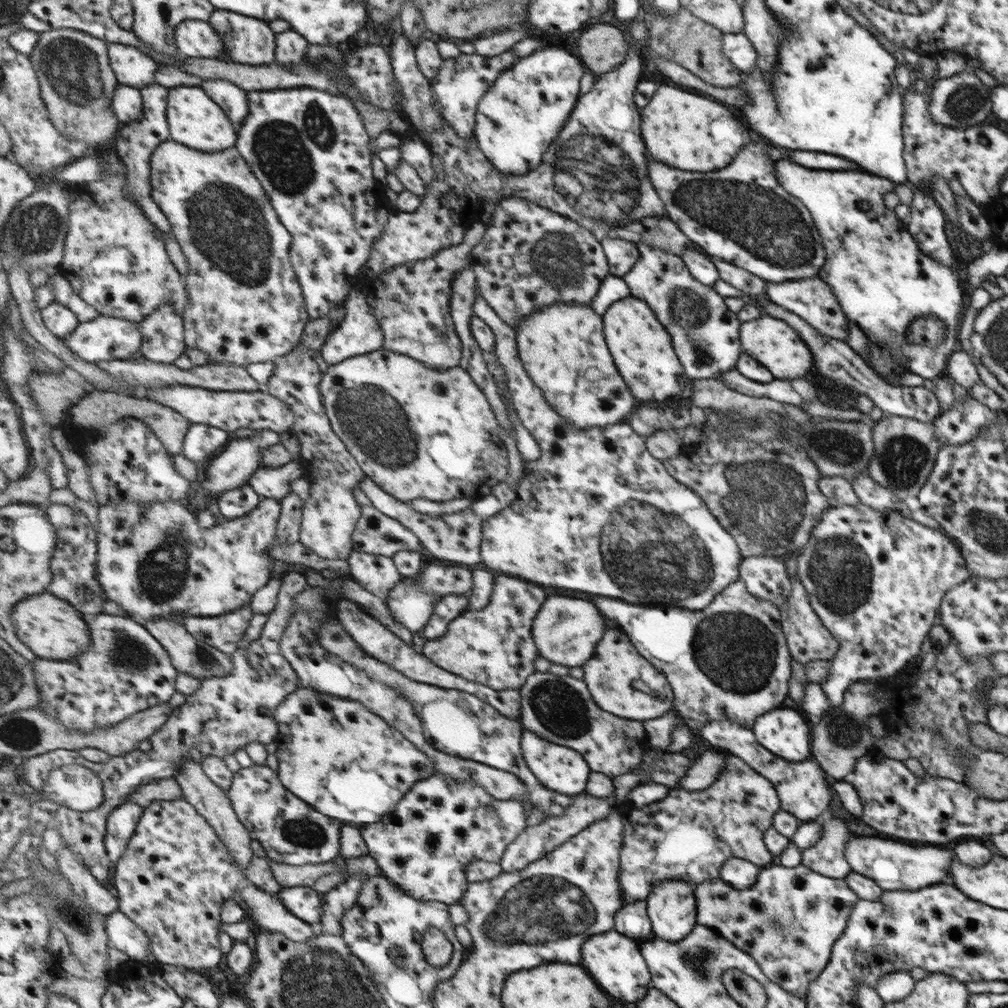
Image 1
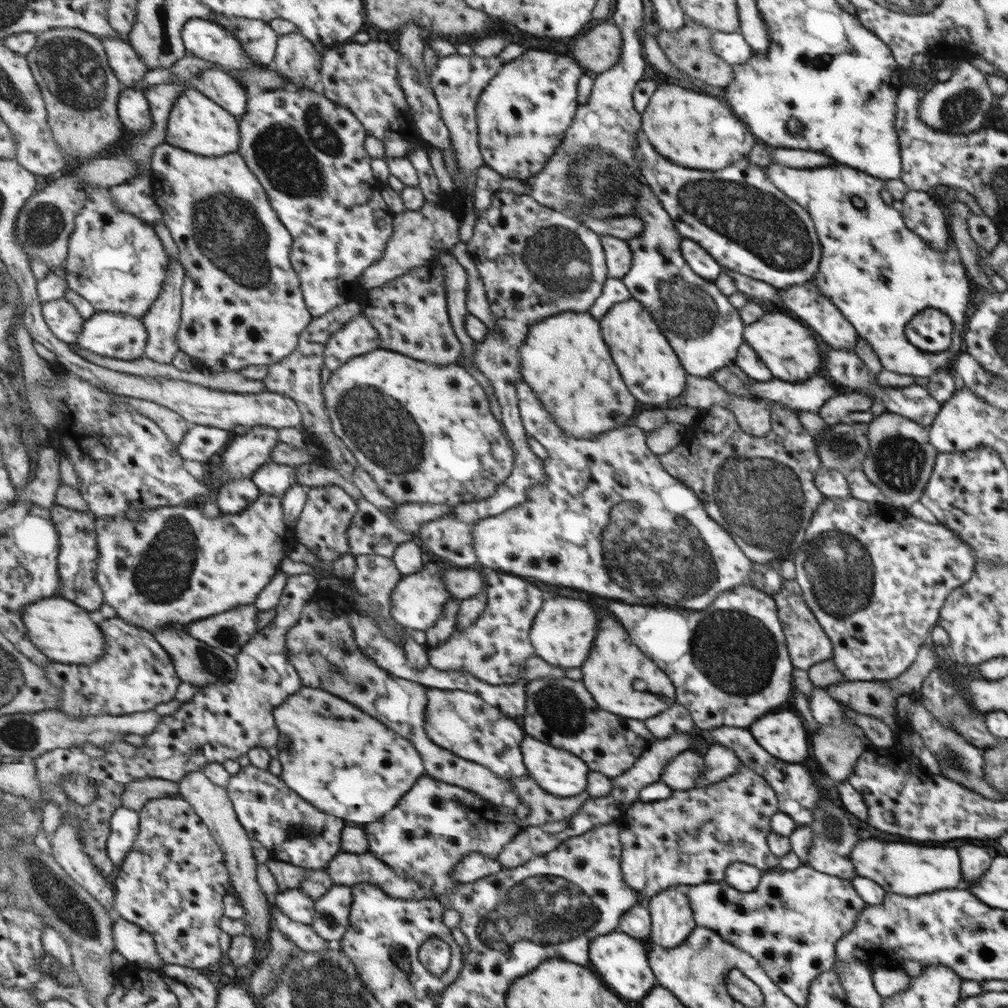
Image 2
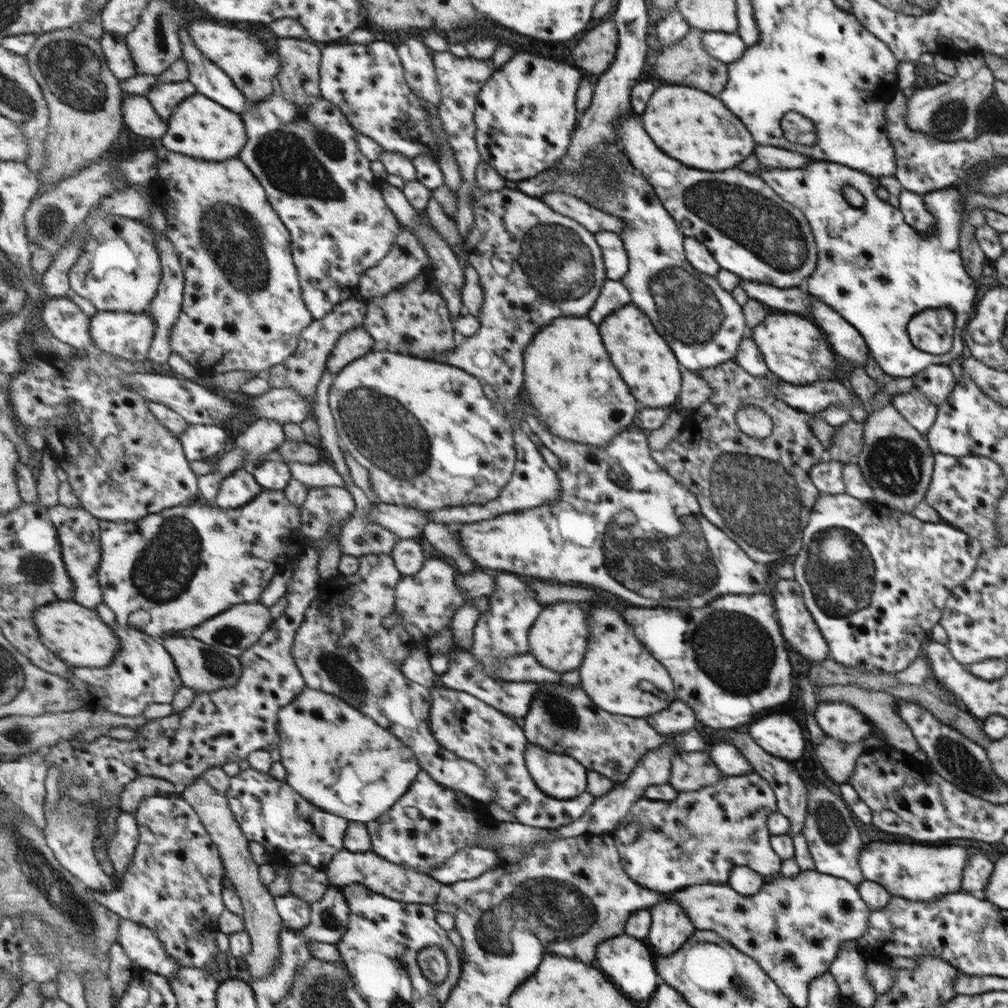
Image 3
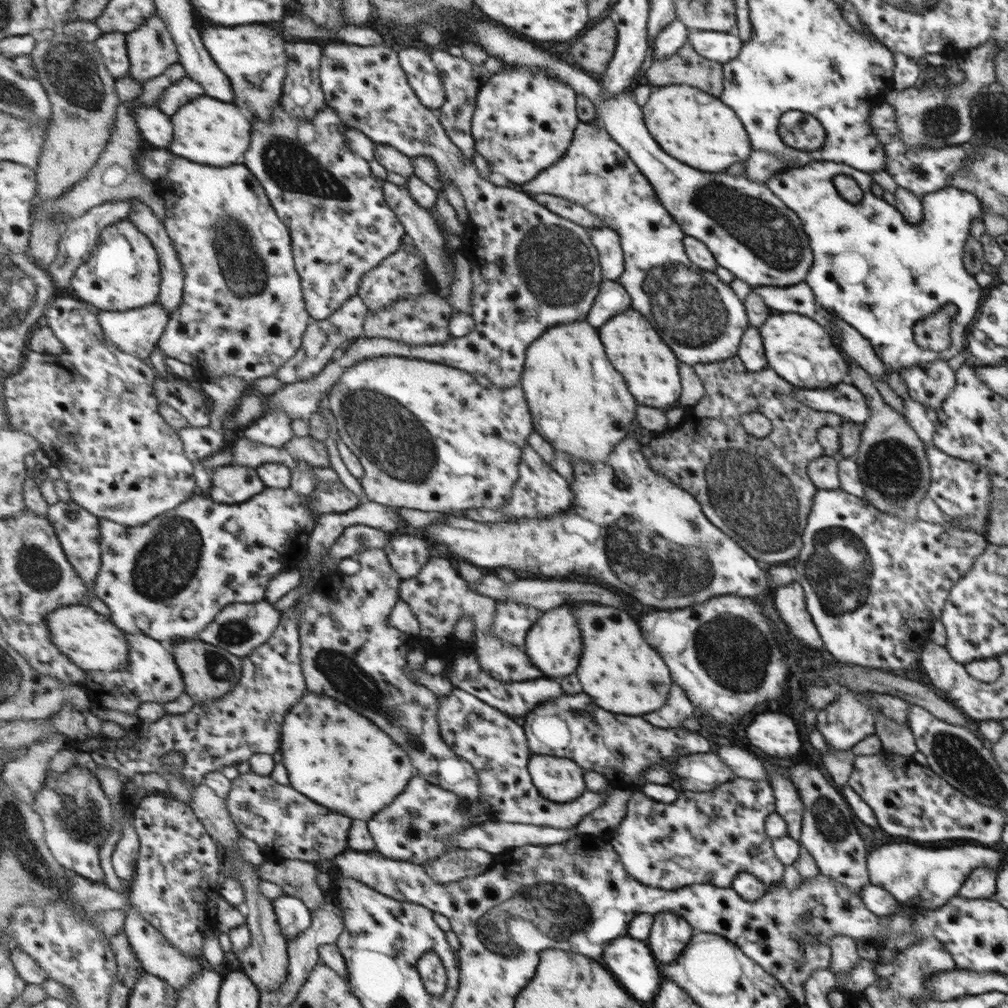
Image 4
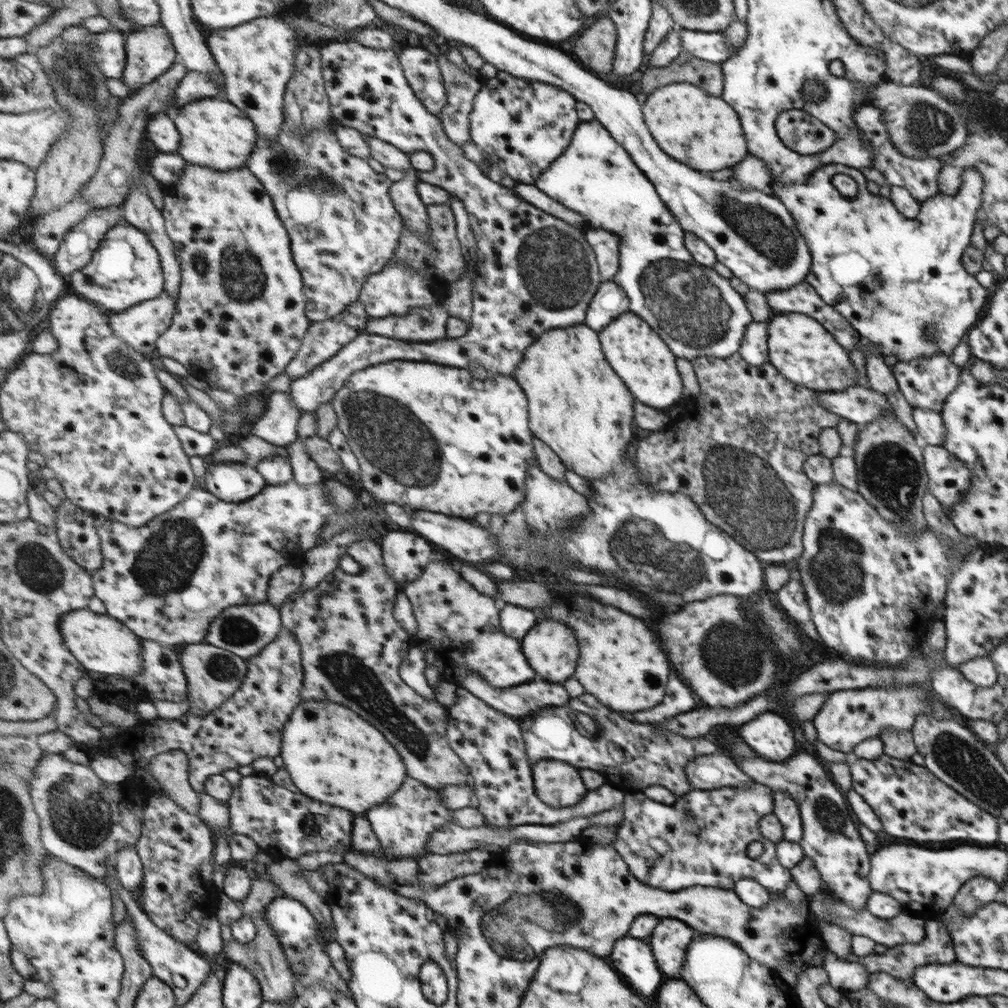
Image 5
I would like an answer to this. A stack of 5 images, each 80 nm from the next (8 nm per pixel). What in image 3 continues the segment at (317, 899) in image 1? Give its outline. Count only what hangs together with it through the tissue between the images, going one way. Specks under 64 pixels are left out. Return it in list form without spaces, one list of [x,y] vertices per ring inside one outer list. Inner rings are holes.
[[[295,893],[275,897],[275,904],[282,916],[285,929],[304,930],[312,921],[312,905]]]

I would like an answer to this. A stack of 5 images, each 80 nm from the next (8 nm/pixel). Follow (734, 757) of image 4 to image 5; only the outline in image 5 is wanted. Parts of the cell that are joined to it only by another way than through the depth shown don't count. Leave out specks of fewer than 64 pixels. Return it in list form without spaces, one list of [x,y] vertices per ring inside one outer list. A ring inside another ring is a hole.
[[[801,747],[795,756],[773,766],[766,765],[758,756],[731,758],[753,782],[767,786],[773,794],[784,792],[798,804],[802,823],[802,838],[798,845],[804,856],[812,860],[823,884],[834,896],[838,896],[849,908],[864,910],[871,895],[870,884],[867,884],[869,856],[865,852],[863,840],[855,830],[855,824],[851,822],[848,802],[845,802],[843,794],[827,778],[821,764]]]

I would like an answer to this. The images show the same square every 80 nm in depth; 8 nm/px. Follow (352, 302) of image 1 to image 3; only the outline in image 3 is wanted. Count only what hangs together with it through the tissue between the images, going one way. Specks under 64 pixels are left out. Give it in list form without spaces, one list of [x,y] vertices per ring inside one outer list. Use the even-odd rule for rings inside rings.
[[[364,325],[358,326],[344,334],[342,340],[336,344],[334,352],[328,359],[328,369],[337,374],[354,360],[365,356],[374,346],[376,346],[376,340],[369,331]]]

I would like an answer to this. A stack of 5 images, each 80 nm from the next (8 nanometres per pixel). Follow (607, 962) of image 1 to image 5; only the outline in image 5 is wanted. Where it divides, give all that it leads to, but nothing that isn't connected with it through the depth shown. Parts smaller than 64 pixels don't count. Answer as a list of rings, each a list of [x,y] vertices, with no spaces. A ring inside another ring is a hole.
[[[629,935],[619,939],[612,948],[609,960],[623,972],[623,981],[641,996],[653,994],[661,984],[661,974],[657,970],[656,960],[653,960],[649,946],[637,937]]]

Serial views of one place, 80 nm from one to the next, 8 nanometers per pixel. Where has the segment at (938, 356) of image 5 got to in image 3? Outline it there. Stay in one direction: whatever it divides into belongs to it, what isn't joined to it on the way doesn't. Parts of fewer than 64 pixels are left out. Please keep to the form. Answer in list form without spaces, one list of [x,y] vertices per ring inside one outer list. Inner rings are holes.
[[[944,364],[927,365],[910,377],[913,382],[912,388],[926,396],[935,405],[941,404],[951,395],[956,383],[948,365]]]

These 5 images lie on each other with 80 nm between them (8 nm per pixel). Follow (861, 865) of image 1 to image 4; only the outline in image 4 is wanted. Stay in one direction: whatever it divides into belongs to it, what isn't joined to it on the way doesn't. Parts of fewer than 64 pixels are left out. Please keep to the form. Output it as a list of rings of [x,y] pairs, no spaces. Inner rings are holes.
[[[885,844],[867,853],[867,868],[870,881],[879,888],[886,889],[899,903],[906,906],[920,906],[933,909],[943,906],[977,866],[999,868],[1001,856],[991,848],[981,846],[953,846],[953,848],[919,848],[911,844]]]

